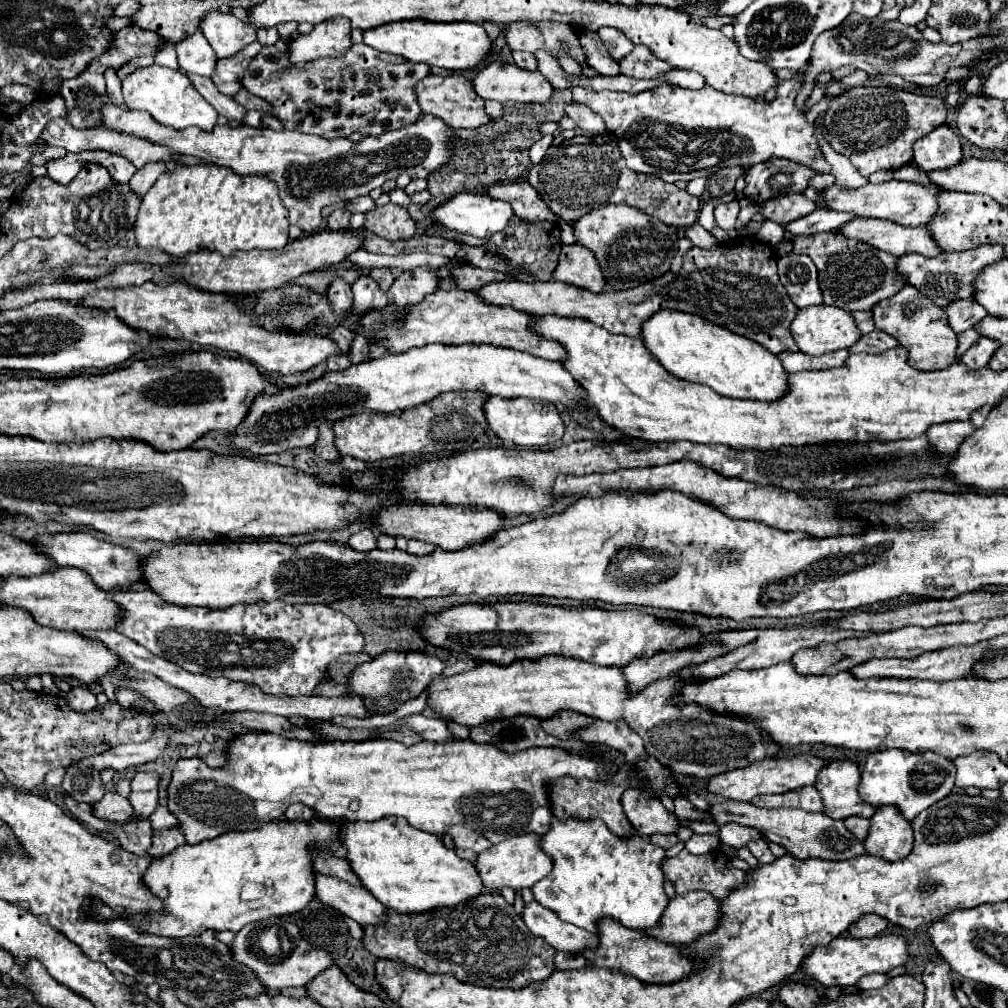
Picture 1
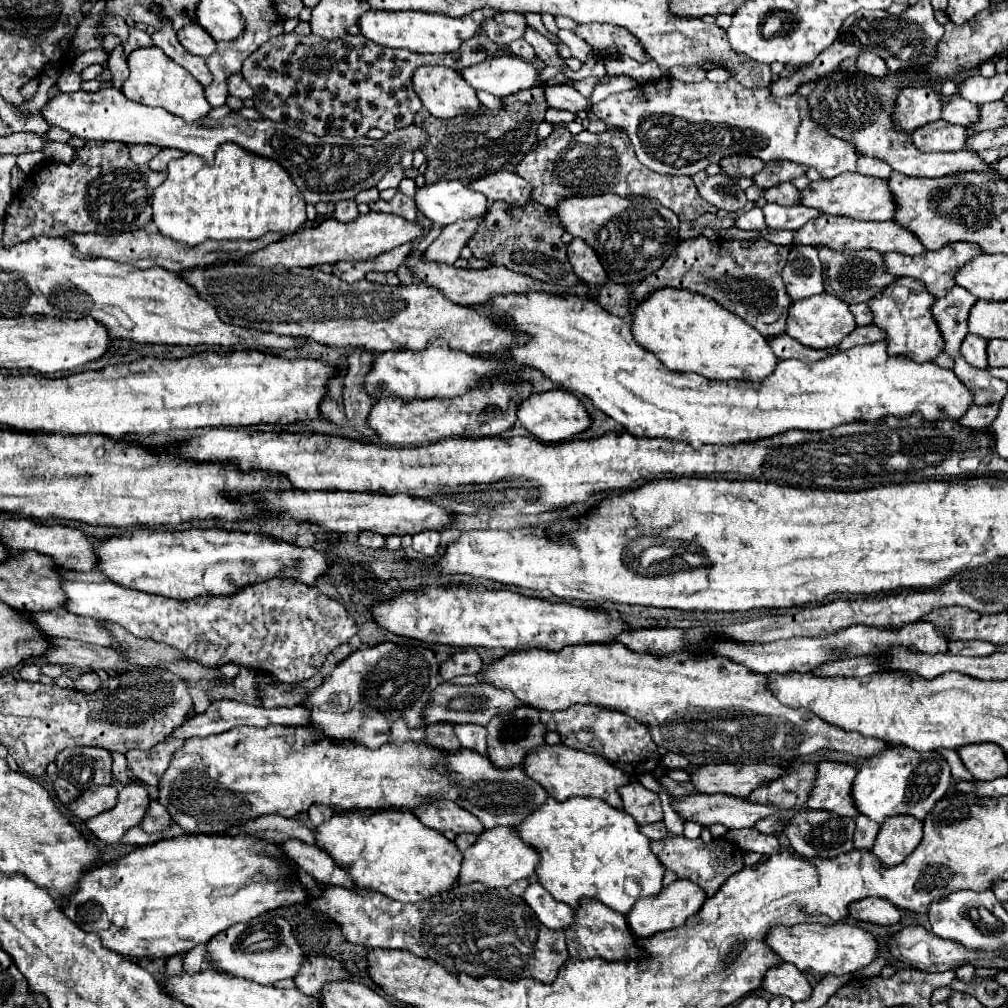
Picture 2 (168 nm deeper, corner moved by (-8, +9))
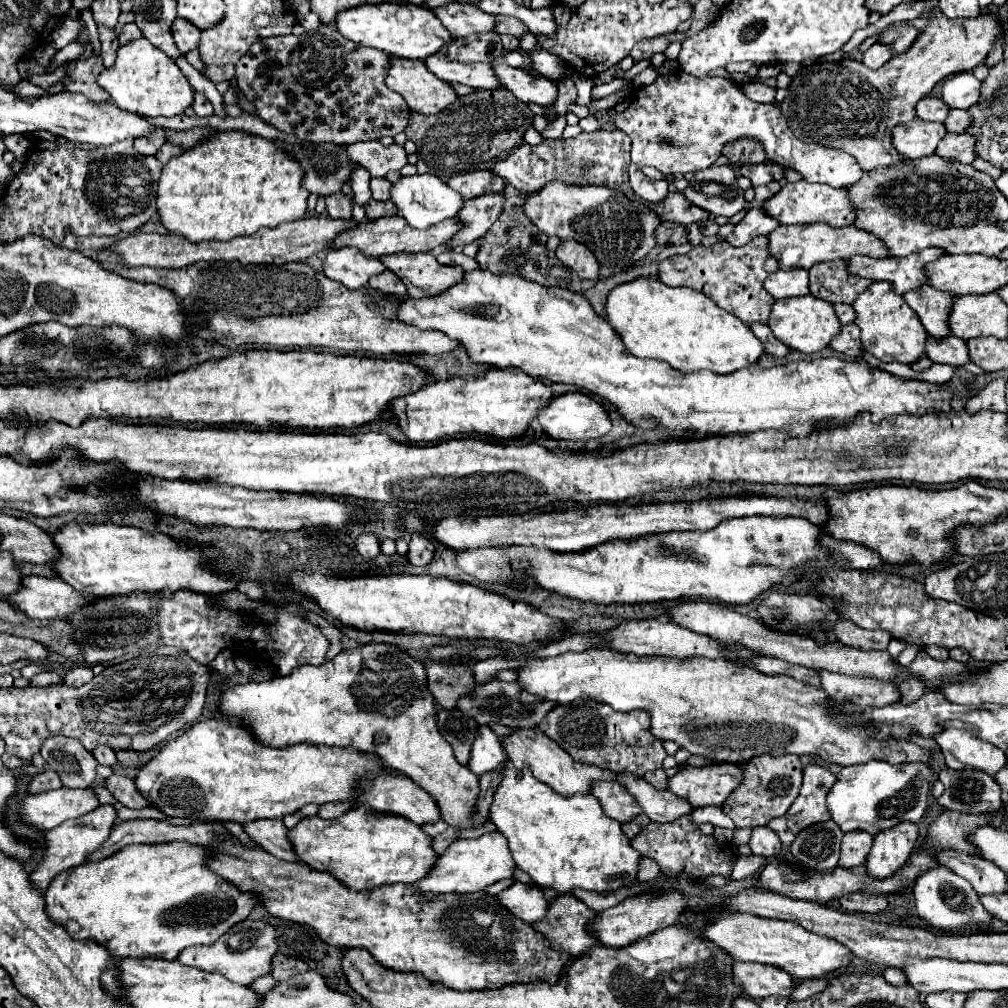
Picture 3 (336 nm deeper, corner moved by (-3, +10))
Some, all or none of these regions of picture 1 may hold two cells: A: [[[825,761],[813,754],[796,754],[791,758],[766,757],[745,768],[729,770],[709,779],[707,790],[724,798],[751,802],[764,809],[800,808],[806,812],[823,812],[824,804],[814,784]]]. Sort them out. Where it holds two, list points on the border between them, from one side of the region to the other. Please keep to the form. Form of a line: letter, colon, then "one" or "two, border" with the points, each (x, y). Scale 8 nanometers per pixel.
A: two, border (813, 785), (803, 785), (781, 793), (761, 793), (756, 795), (751, 801)

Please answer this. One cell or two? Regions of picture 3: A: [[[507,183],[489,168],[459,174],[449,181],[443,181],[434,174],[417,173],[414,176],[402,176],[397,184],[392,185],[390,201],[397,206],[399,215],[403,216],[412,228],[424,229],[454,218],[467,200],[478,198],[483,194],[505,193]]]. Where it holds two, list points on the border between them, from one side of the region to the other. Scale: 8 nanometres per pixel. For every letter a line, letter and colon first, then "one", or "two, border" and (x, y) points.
A: two, border (446, 181), (449, 186), (466, 200)

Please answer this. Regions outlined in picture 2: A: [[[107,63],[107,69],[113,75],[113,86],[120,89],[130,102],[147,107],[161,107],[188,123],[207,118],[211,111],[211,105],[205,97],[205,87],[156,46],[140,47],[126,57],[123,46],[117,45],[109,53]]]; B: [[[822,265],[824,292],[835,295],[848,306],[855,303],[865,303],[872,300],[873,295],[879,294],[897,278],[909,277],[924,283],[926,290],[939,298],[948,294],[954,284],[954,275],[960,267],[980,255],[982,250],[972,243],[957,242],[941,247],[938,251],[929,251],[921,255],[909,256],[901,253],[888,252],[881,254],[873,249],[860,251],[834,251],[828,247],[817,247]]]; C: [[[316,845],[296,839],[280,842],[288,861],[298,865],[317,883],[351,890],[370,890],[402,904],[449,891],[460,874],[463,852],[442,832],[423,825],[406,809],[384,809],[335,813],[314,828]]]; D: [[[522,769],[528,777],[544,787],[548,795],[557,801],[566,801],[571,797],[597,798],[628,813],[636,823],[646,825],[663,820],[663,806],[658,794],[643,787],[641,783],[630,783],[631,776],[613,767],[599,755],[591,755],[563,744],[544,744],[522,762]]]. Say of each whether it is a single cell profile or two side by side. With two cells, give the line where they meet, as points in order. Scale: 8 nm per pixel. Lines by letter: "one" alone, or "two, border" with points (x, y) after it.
A: two, border (127, 57), (128, 74), (121, 83), (120, 89)
B: two, border (883, 254), (884, 266), (896, 278)
C: two, border (315, 846), (323, 850), (339, 866), (344, 868), (359, 889)
D: two, border (628, 782), (622, 784), (617, 789), (623, 809)

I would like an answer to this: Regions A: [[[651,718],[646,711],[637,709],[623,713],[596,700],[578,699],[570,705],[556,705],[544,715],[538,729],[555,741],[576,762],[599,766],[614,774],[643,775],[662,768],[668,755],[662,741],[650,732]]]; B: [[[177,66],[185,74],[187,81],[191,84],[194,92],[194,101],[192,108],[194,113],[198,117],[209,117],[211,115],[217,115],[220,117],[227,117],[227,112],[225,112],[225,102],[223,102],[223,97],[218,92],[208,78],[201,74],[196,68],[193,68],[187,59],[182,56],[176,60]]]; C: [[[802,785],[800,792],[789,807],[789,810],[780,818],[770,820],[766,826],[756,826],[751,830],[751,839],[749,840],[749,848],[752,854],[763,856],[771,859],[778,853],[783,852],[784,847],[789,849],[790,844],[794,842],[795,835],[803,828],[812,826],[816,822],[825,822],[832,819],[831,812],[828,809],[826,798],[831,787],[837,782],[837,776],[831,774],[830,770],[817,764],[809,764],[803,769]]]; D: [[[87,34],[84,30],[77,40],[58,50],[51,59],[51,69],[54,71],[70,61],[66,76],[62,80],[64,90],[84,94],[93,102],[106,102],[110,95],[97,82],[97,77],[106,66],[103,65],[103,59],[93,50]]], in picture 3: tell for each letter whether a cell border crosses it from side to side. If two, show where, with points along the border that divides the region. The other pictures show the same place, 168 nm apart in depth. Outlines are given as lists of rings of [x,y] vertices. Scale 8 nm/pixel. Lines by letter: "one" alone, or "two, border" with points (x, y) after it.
A: one
B: two, border (197, 94), (202, 94), (211, 103), (214, 114)
C: two, border (765, 826), (779, 838), (783, 847)
D: two, border (77, 40), (84, 44), (84, 49), (79, 57), (71, 62)

